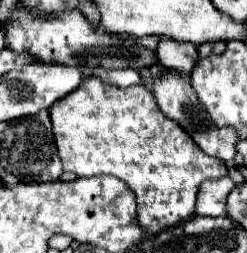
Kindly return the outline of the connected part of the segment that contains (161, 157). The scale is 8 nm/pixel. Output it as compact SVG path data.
M89 78L75 92L55 102L49 108L49 114L63 170L69 170L77 176L111 174L115 178L121 178L135 194L137 222L143 230L147 230L147 234L159 234L163 228L177 226L193 218L201 184L205 180L219 180L227 174L227 166L219 162L219 158L205 154L175 120L167 118L159 110L153 94L141 84L129 88L115 88L105 86L97 78Z

